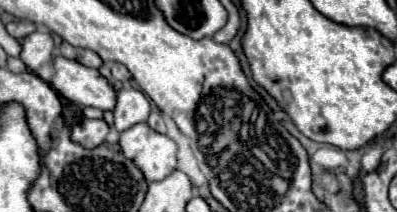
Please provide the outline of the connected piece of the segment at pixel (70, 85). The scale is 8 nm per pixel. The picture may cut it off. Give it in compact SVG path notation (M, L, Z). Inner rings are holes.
M63 56L55 58L55 78L51 86L75 102L77 106L93 106L101 110L115 110L117 92L111 82L99 74L95 68L87 68L75 60Z

